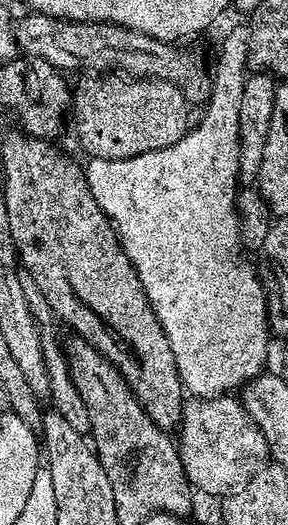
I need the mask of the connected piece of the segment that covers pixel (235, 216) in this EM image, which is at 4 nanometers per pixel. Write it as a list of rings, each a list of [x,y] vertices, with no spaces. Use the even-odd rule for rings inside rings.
[[[241,24],[236,26],[220,42],[220,56],[216,60],[216,70],[212,74],[212,93],[203,107],[204,115],[200,123],[193,125],[188,133],[178,140],[178,144],[170,144],[170,148],[162,148],[158,152],[146,152],[142,156],[134,156],[126,160],[102,160],[101,158],[88,158],[84,166],[84,175],[88,181],[90,192],[94,200],[102,208],[102,212],[116,228],[116,234],[120,237],[120,247],[126,252],[126,256],[136,269],[138,280],[144,289],[144,295],[152,305],[156,319],[160,321],[160,327],[164,329],[166,340],[174,354],[176,361],[176,373],[180,375],[180,385],[189,395],[197,399],[219,398],[229,392],[241,389],[252,378],[265,369],[264,361],[268,358],[268,334],[270,335],[270,323],[268,320],[268,299],[266,286],[258,275],[252,271],[252,266],[247,262],[245,251],[242,249],[239,238],[240,215],[237,213],[236,196],[238,193],[238,179],[240,176],[240,145],[238,144],[238,111],[242,105],[242,88],[248,66],[248,28]]]

